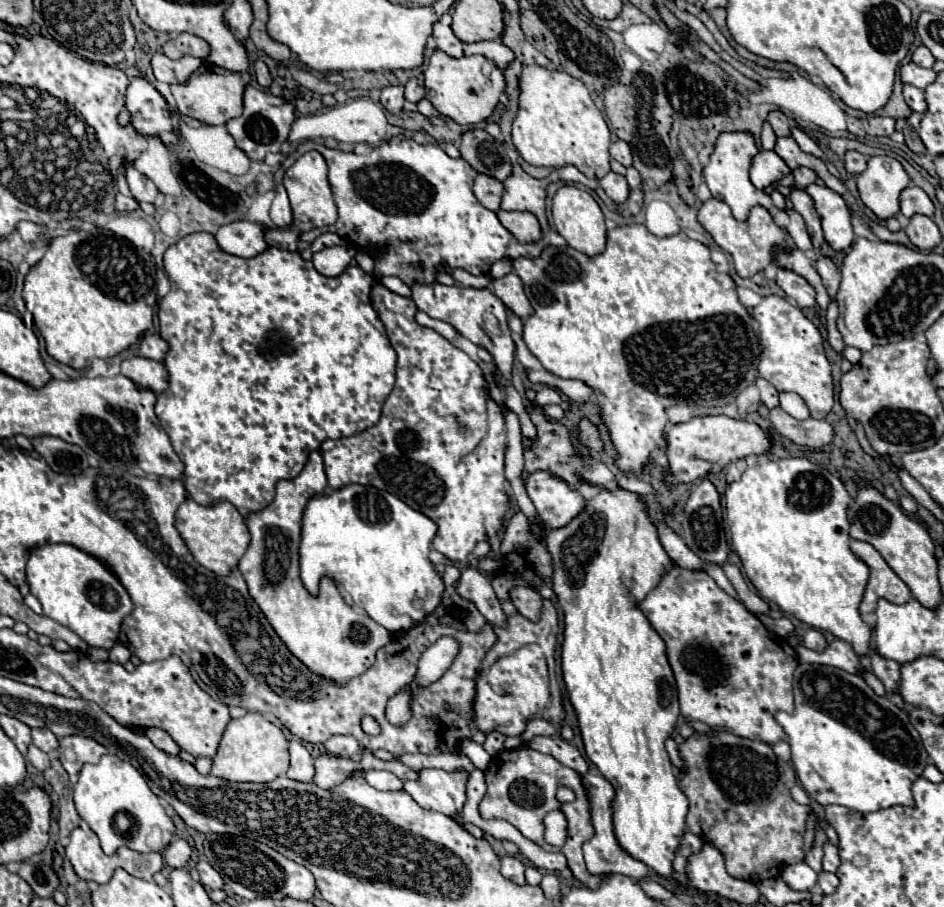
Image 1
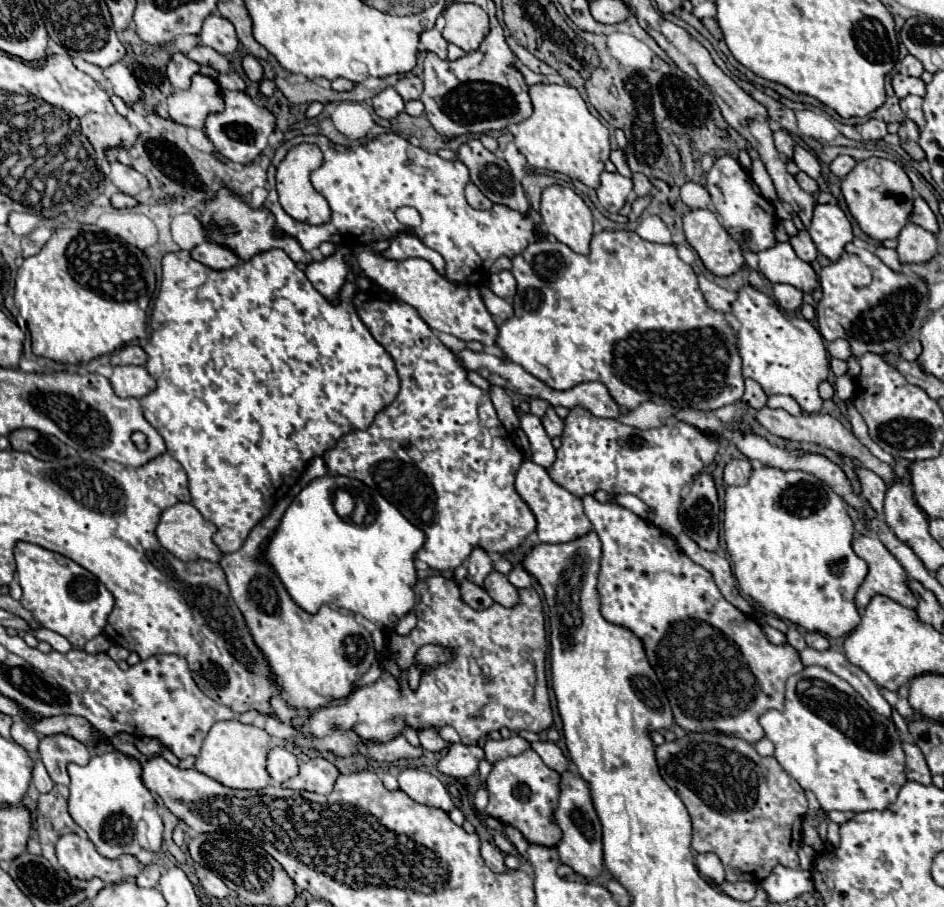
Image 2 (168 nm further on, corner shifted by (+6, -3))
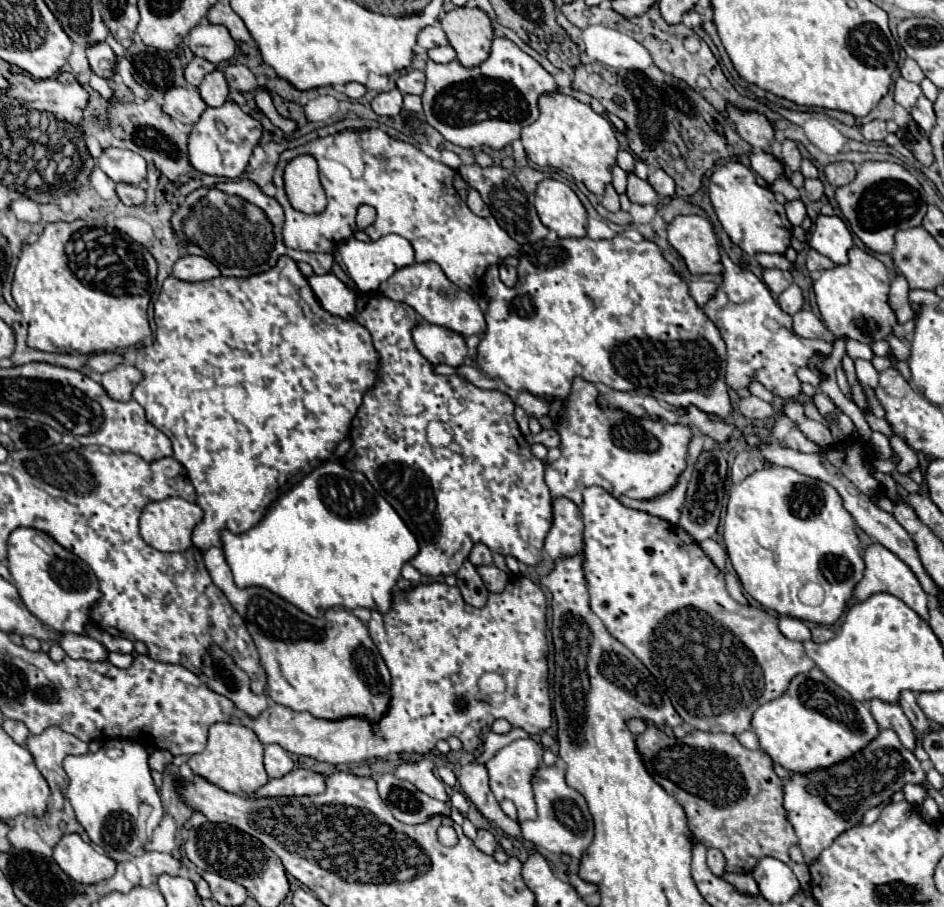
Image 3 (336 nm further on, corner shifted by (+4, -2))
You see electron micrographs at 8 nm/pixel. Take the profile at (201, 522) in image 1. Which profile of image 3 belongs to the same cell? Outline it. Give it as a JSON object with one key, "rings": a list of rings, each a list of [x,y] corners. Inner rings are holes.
{"rings":[[[166,497],[162,501],[152,501],[142,509],[140,535],[150,547],[158,551],[186,551],[188,547],[192,547],[190,531],[200,521],[202,521],[202,509],[196,503],[190,503],[182,497]]]}

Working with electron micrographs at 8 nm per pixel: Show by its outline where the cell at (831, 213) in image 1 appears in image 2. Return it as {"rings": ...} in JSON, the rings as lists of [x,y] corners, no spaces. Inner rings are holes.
{"rings":[[[816,204],[808,232],[818,252],[830,260],[838,260],[844,252],[844,246],[854,238],[850,220],[836,204]]]}

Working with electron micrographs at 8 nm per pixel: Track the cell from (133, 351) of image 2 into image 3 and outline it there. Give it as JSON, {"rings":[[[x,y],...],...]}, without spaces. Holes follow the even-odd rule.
{"rings":[[[96,353],[96,355],[88,357],[86,367],[90,371],[96,371],[96,373],[106,373],[106,371],[114,369],[120,363],[122,363],[122,355],[120,353]]]}

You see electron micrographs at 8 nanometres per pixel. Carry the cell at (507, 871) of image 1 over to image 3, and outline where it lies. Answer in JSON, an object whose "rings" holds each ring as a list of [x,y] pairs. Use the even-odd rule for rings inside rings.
{"rings":[[[480,829],[480,831],[478,831],[478,837],[474,839],[474,843],[476,843],[476,847],[478,847],[480,851],[484,851],[484,853],[488,853],[488,855],[492,855],[492,853],[496,851],[496,847],[498,847],[494,835],[492,835],[490,831],[486,831],[486,829]]]}

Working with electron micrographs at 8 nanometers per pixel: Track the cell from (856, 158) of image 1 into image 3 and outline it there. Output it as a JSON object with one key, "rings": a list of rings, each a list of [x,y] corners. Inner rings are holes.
{"rings":[[[840,161],[840,163],[830,163],[824,167],[824,175],[828,179],[828,183],[836,189],[842,185],[848,185],[854,181],[856,177],[856,167],[848,161]]]}

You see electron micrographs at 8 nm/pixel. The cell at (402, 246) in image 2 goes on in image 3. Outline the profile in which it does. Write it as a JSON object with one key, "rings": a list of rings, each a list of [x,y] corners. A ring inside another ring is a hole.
{"rings":[[[384,235],[382,239],[370,241],[370,243],[362,243],[352,237],[338,245],[338,253],[342,255],[348,275],[354,279],[354,283],[358,285],[358,289],[362,293],[374,293],[378,289],[378,285],[382,281],[386,281],[394,271],[414,263],[414,249],[400,235]]]}

